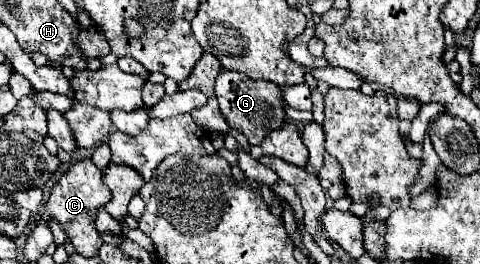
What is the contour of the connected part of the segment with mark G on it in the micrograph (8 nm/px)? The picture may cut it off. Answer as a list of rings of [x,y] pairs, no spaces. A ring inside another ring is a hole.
[[[220,70],[216,76],[216,98],[224,120],[230,124],[230,128],[240,130],[252,146],[258,146],[272,130],[282,128],[286,122],[282,92],[272,82],[254,82],[240,72]]]

